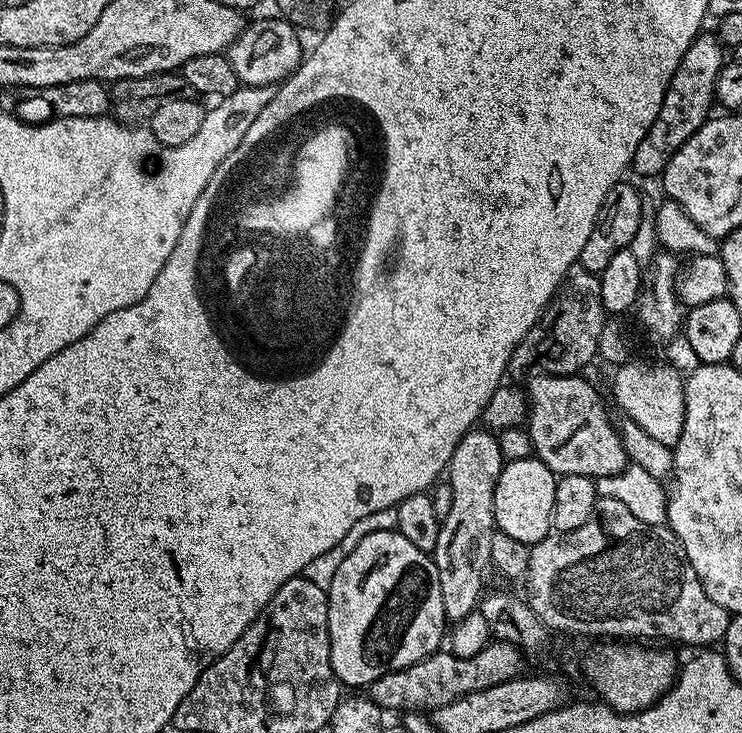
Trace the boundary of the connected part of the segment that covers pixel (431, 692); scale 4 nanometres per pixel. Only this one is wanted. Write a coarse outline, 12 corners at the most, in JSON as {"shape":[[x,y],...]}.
{"shape":[[521,649],[437,650],[382,674],[382,709],[424,712],[521,675]]}

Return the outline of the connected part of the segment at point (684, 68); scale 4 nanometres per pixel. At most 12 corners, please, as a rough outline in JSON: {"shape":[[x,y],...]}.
{"shape":[[704,30],[686,50],[631,171],[659,177],[709,119],[726,49]]}

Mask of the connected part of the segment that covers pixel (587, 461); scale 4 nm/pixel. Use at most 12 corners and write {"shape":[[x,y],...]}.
{"shape":[[583,375],[527,381],[535,459],[557,477],[630,461]]}

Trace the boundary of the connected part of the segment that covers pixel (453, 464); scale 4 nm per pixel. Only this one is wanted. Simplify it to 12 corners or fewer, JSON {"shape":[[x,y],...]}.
{"shape":[[483,426],[448,463],[454,490],[430,553],[445,621],[477,611],[505,463]]}

